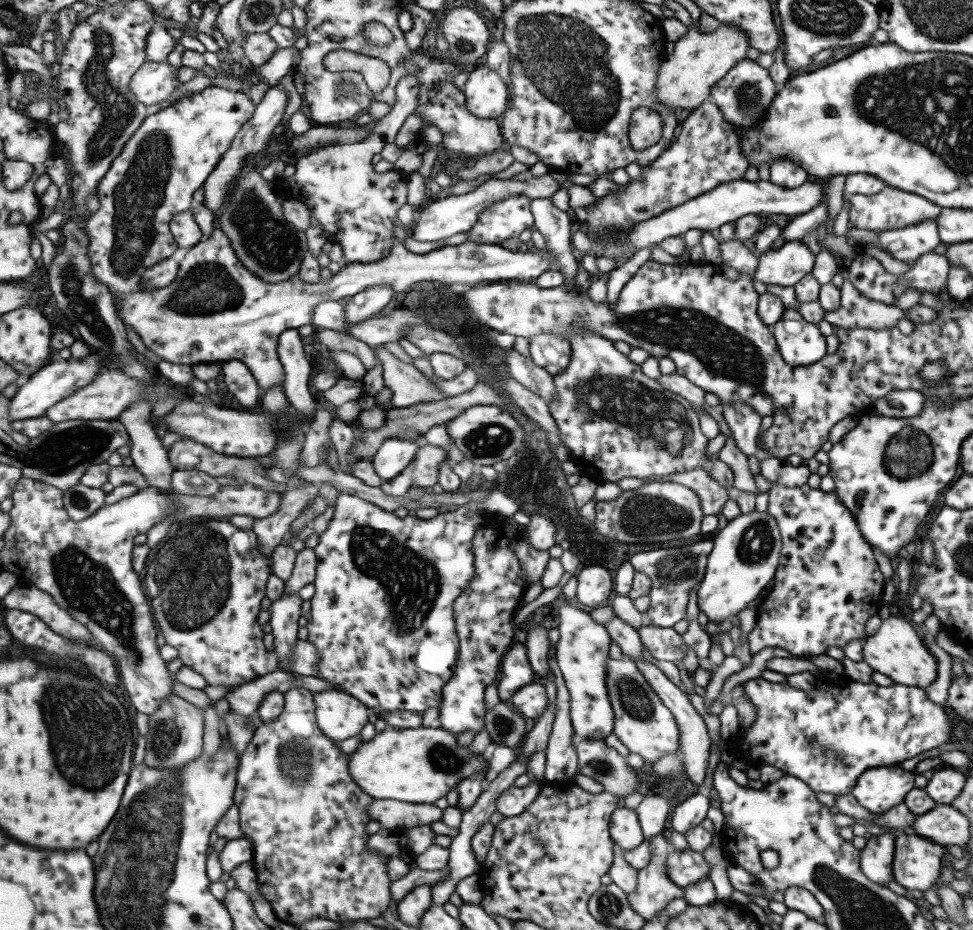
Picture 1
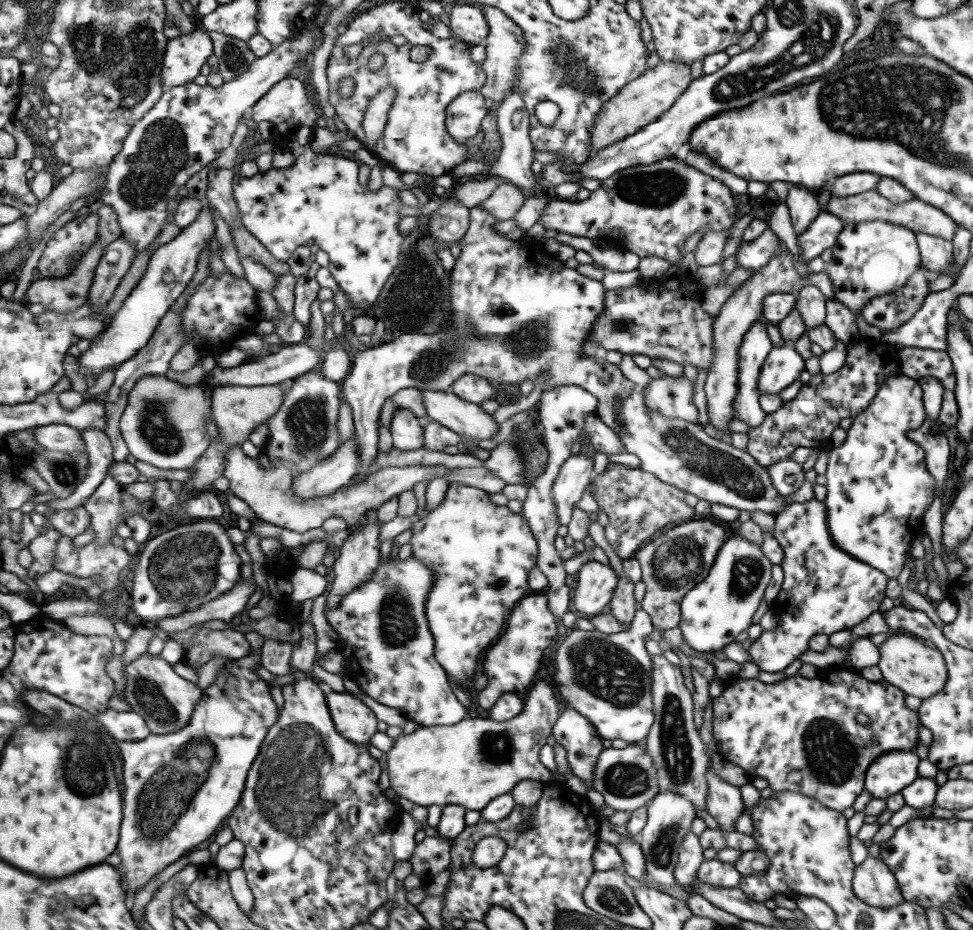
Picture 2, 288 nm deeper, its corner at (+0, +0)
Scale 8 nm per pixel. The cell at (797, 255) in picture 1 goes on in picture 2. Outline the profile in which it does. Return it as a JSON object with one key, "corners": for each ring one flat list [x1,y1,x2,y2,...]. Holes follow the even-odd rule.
{"corners":[[821,210,821,214,809,224,809,228,797,236,801,258,805,258,805,264,813,258,819,258,825,248,833,248,839,232,843,230,845,220]]}

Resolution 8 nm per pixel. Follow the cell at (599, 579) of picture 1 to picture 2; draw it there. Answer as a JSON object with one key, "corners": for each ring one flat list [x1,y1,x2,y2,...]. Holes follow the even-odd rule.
{"corners":[[585,562,575,574,575,590,573,590,573,610,577,616,591,618,599,616,599,612,611,604,613,592,617,590,617,578,611,566,599,562]]}

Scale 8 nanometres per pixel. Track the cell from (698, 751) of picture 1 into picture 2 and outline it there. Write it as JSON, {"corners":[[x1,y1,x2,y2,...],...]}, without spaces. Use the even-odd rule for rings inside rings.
{"corners":[[707,766,705,770,705,784,707,784,707,796,705,796,705,812,715,820,717,828,721,832,735,832,733,824,739,816,743,816,743,800,741,790,737,786,729,786]]}

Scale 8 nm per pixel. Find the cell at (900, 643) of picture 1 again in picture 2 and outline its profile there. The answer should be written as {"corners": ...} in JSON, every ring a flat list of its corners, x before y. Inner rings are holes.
{"corners":[[899,632,889,634,887,640,879,646,879,654,881,654,881,658,879,658,877,668,883,674,883,682,889,682,895,688,901,688,907,696,917,696,917,698,925,700,925,698,939,694,945,688,947,668,945,668,943,654,939,650,927,648,923,640,909,638]]}

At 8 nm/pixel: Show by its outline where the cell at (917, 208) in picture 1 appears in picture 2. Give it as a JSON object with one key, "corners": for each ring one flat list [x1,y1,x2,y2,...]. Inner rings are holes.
{"corners":[[861,192,861,194,855,194,855,196,845,196,845,198,829,198,829,196,819,196,821,198,821,204,823,204,823,210,829,212,829,214,835,214,839,218,845,220,845,224,861,224,861,222,867,222,867,220,887,220,891,224,897,224,897,226,903,226,903,228,909,228,913,232,925,232,929,236,935,236,935,238,941,238,941,240,953,240,955,232,957,232,957,224,939,208,923,202,923,200,907,200,903,204,893,204,889,200,885,200,879,192]]}

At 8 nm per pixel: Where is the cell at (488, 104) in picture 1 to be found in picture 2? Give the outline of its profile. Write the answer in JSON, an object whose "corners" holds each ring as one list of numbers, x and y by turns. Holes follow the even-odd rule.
{"corners":[[479,90,463,92,447,110,447,128,459,144,473,144,481,138,485,118,491,110,485,106,487,96]]}

